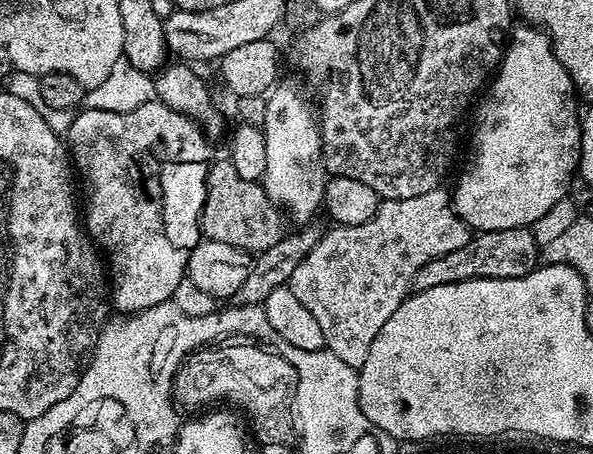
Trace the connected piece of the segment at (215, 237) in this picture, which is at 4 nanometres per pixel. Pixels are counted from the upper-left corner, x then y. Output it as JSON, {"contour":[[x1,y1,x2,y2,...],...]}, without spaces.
{"contour":[[216,159,211,162,208,190,200,212,200,227,207,240,230,243,230,247,238,247,244,253,255,255,274,247,274,243,285,236,285,218,280,206,266,195,263,184,246,180,243,172,231,160,228,161]]}

